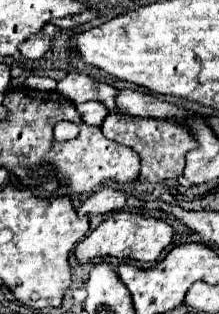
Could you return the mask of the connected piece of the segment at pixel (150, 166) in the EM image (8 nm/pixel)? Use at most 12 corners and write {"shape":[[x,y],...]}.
{"shape":[[108,115],[106,139],[140,155],[140,177],[176,179],[198,147],[172,121],[120,121]]}

